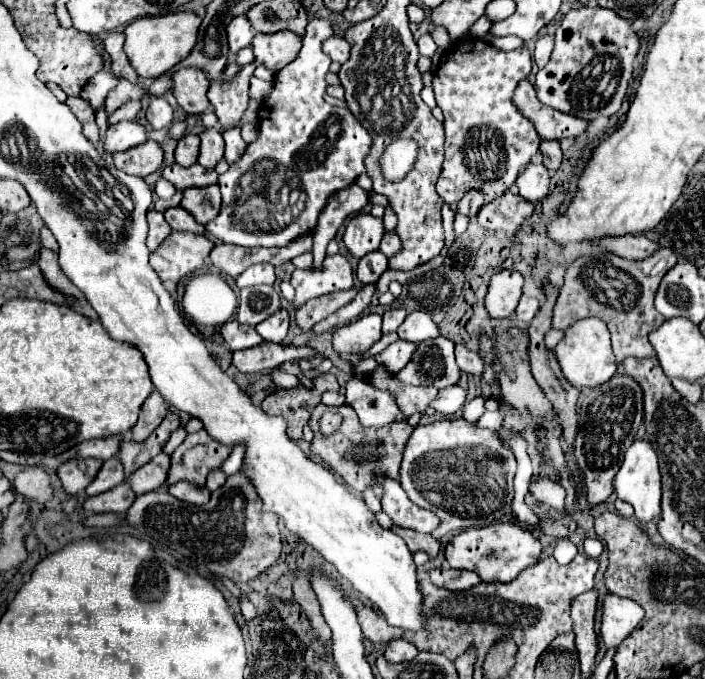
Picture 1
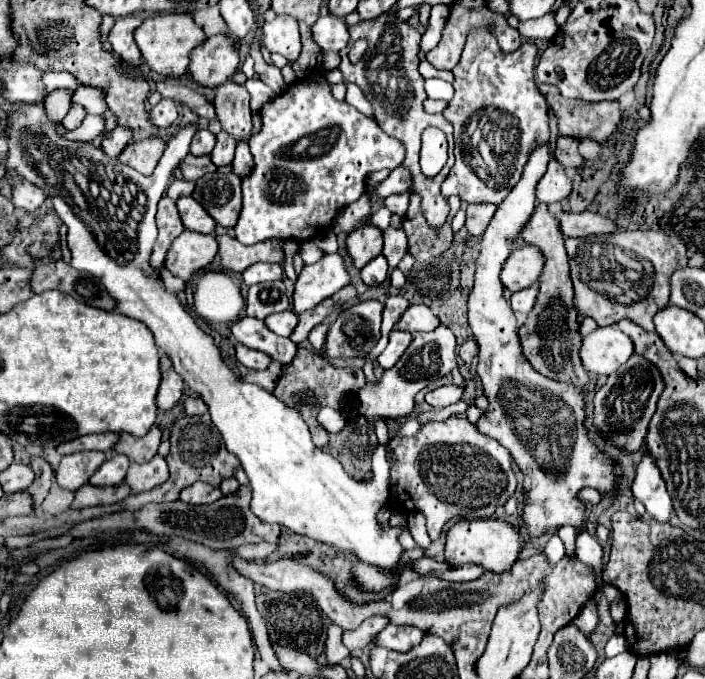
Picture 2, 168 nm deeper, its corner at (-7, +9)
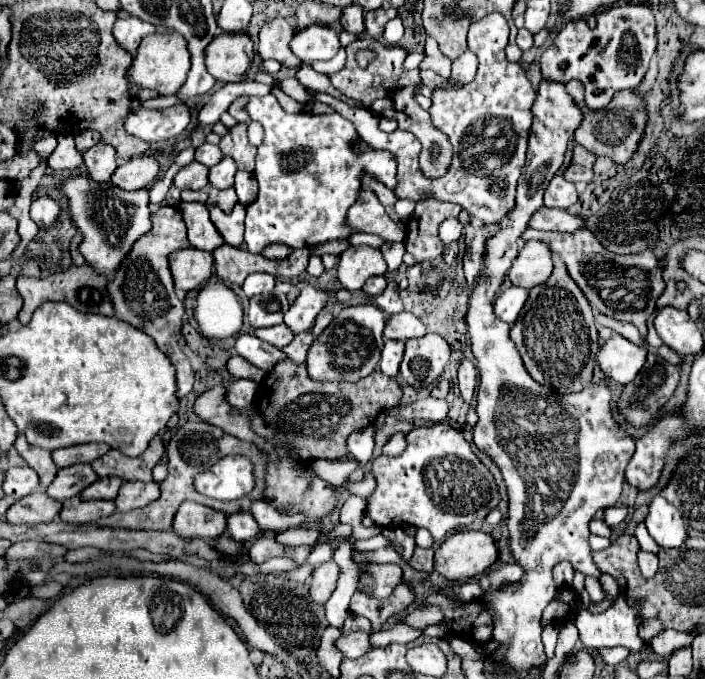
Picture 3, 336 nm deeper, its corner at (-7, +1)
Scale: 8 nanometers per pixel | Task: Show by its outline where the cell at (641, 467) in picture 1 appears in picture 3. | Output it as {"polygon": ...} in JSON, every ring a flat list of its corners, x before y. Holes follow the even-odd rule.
{"polygon":[[660,494,650,500,646,528,656,540,656,544,662,548,678,548,688,538,688,528,680,512,672,504,668,504,668,500,664,500]]}

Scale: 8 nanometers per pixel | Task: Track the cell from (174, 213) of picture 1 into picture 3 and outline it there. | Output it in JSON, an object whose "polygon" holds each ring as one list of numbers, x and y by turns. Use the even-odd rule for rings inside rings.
{"polygon":[[182,202,180,212,182,212,184,222,188,226,188,240,194,248,212,252,212,250,216,250,218,246,224,244,224,238,216,232,216,228,214,228,214,224,208,216,208,208,204,204]]}

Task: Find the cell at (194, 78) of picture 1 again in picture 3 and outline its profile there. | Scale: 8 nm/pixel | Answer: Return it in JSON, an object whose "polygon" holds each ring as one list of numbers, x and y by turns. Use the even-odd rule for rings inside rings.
{"polygon":[[224,32,206,48,206,68,218,82,244,82,250,68,252,40,246,32]]}

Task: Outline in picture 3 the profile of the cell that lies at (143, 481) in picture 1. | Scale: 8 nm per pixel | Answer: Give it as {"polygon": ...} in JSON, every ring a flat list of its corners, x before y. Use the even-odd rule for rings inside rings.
{"polygon":[[124,482,118,496,116,506,122,512,130,512,134,508,142,508,160,496,160,482]]}

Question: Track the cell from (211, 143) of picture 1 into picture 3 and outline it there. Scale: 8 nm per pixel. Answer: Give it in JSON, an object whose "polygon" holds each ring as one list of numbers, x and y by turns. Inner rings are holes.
{"polygon":[[224,156,220,164,210,168,210,184,216,188,230,188,234,182,234,174,236,174,236,162]]}

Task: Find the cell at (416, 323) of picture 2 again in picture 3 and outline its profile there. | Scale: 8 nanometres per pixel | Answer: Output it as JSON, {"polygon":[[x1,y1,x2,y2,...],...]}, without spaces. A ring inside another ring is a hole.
{"polygon":[[400,312,392,316,384,328,384,336,390,340,410,340,410,338,422,338,428,334,426,326,420,318,416,318,412,312]]}

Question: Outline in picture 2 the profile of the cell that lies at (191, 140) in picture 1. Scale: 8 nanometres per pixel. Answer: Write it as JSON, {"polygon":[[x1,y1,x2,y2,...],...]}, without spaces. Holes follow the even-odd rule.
{"polygon":[[210,130,196,132,196,140,192,140,192,150,214,150,216,136]]}

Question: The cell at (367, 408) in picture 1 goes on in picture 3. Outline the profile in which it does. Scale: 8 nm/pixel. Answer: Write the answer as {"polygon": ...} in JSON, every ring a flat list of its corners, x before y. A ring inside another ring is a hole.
{"polygon":[[438,334,408,340,400,374,412,388,428,388,444,372,450,360,450,346]]}

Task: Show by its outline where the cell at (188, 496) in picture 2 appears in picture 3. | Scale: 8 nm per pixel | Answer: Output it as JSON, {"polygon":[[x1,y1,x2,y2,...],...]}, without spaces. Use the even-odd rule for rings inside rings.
{"polygon":[[186,500,174,516,174,530,182,538,216,538,226,528,226,516,220,510]]}

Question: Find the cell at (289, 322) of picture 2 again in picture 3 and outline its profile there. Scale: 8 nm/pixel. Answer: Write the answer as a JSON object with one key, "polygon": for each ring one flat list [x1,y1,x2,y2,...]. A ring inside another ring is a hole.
{"polygon":[[286,324,272,326,272,328,258,328,258,330,254,330,254,334,256,334,260,340,264,340,264,342,276,346,276,348,288,346,288,344,292,342,292,338,294,338,292,330,290,330]]}

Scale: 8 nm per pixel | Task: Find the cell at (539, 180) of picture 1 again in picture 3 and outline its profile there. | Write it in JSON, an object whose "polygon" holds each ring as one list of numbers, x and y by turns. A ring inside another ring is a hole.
{"polygon":[[556,174,546,192,544,192,544,206,546,208,560,208,560,210,568,210,572,204,576,204,578,194,572,182,568,182,564,176]]}

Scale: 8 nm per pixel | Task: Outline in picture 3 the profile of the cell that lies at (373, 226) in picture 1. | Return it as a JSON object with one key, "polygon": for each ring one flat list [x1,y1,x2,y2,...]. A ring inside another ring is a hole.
{"polygon":[[350,246,338,258,338,280,350,292,364,286,370,276,386,272,386,262,382,252,372,246]]}

